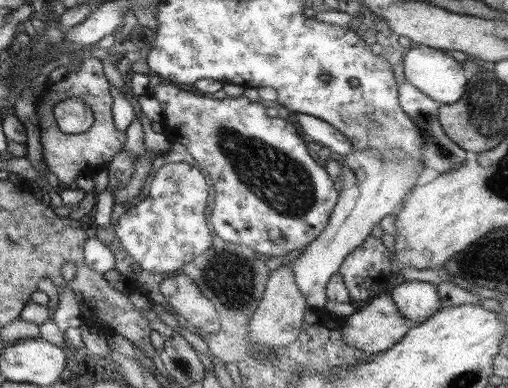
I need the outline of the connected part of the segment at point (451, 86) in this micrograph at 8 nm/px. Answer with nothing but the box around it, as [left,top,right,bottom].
[402,45,466,105]

